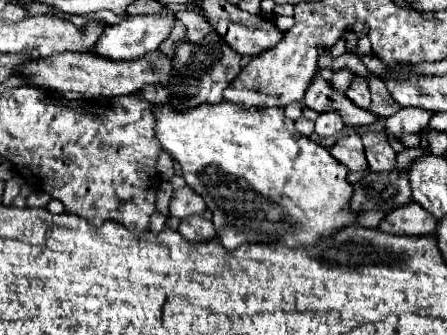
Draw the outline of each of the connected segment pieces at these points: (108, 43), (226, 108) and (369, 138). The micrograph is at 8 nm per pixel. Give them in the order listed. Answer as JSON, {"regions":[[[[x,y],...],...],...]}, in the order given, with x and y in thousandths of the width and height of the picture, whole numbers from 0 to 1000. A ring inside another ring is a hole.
{"regions":[[[[383,30],[311,48],[289,42],[230,96],[221,131],[213,131],[213,155],[226,167],[257,167],[257,179],[302,179],[302,167],[351,149],[356,131],[378,113],[391,60],[396,48]]],[[[490,304],[490,310],[445,310],[418,328],[391,328],[369,316],[342,316],[342,346],[347,346],[347,412],[356,418],[356,430],[365,436],[369,454],[383,460],[383,472],[409,501],[409,531],[418,543],[423,561],[432,561],[445,585],[454,585],[463,621],[477,633],[477,669],[485,687],[485,710],[494,716],[494,728],[508,746],[526,746],[539,728],[557,728],[557,722],[633,722],[642,734],[700,734],[705,716],[714,716],[718,704],[736,704],[740,693],[754,693],[763,675],[790,669],[794,663],[794,633],[781,633],[776,621],[776,597],[785,591],[785,543],[776,537],[776,501],[767,490],[758,490],[736,454],[732,442],[723,442],[718,430],[700,424],[687,406],[673,406],[660,376],[655,358],[647,358],[633,340],[633,322],[544,322],[539,310],[517,310],[517,304]]],[[[821,388],[808,400],[808,412],[812,412],[826,507],[902,519],[902,507],[888,501],[888,460],[879,454],[879,442],[857,394],[826,394]]]]}

